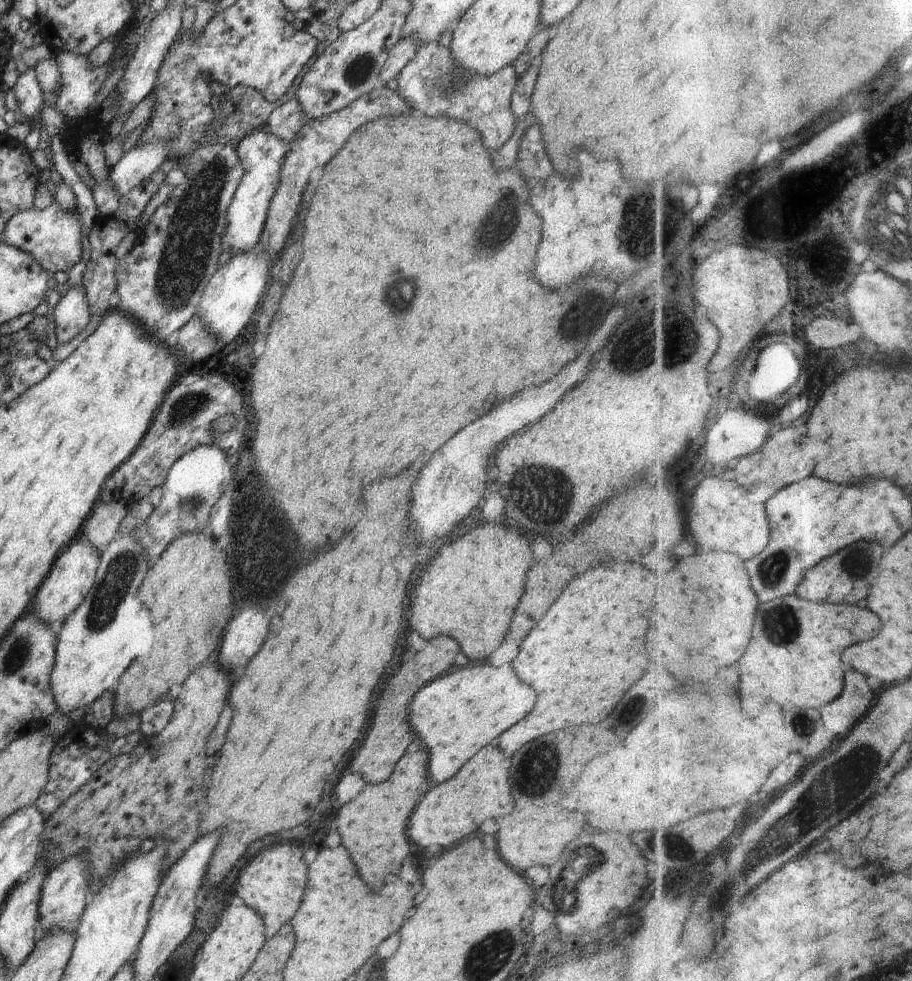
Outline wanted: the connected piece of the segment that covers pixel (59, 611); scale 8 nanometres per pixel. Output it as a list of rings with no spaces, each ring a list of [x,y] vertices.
[[[79,534],[77,540],[70,541],[70,546],[58,556],[52,570],[48,572],[48,578],[42,582],[38,594],[36,594],[36,606],[34,614],[47,625],[58,628],[84,602],[86,594],[90,592],[94,584],[95,574],[100,562],[100,552],[90,543],[83,540]]]

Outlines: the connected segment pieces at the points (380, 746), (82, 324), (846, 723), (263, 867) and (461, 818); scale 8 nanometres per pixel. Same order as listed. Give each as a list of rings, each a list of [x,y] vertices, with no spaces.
[[[437,636],[428,640],[425,648],[414,653],[411,661],[404,662],[398,668],[396,680],[394,676],[388,680],[380,702],[374,710],[374,722],[370,734],[352,760],[350,772],[358,773],[366,783],[378,784],[388,780],[393,773],[396,763],[405,755],[406,747],[414,738],[414,730],[409,724],[409,704],[412,697],[429,682],[448,672],[455,662],[456,654],[461,651],[459,644],[450,636]]]
[[[81,284],[70,287],[51,312],[58,343],[70,342],[94,322]]]
[[[850,670],[844,696],[824,708],[824,720],[828,728],[838,736],[846,736],[856,726],[856,722],[866,716],[866,712],[874,704],[874,698],[876,694],[868,678],[862,672]]]
[[[294,844],[274,846],[274,848],[270,848],[270,850],[259,853],[237,878],[234,896],[240,896],[245,904],[262,918],[265,924],[265,937],[267,940],[272,938],[272,936],[282,928],[283,924],[290,922],[290,920],[294,918],[296,910],[298,910],[300,904],[302,904],[304,887],[308,880],[308,867],[303,860],[304,851],[304,848],[294,846]]]
[[[490,744],[476,752],[452,778],[430,783],[409,816],[407,834],[410,840],[424,848],[438,844],[445,850],[452,844],[458,844],[464,836],[476,832],[484,820],[498,820],[498,816],[510,814],[515,807],[508,786],[510,765],[510,756]]]

